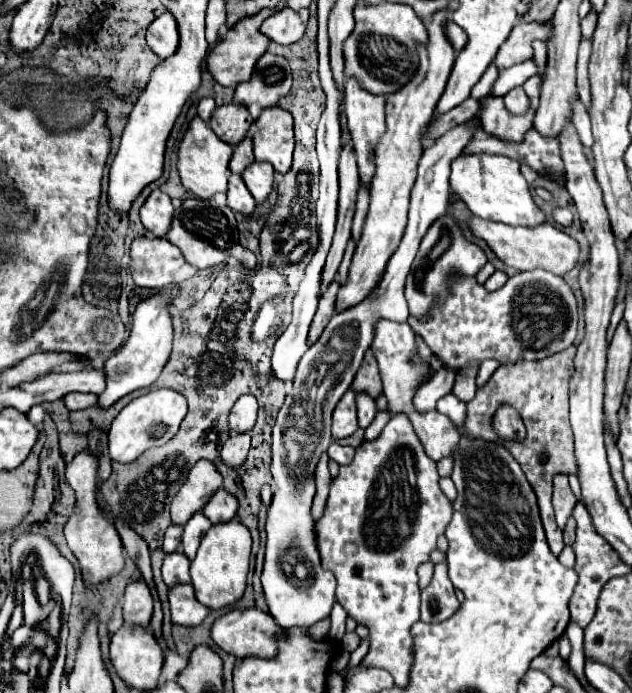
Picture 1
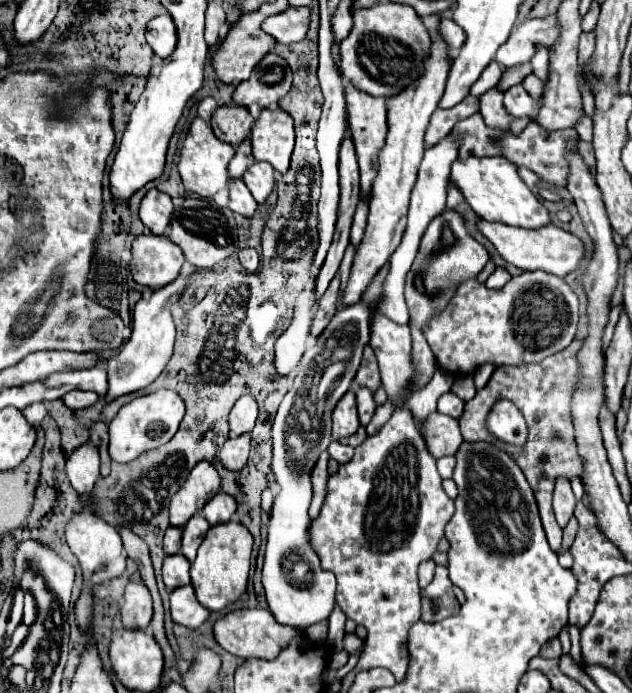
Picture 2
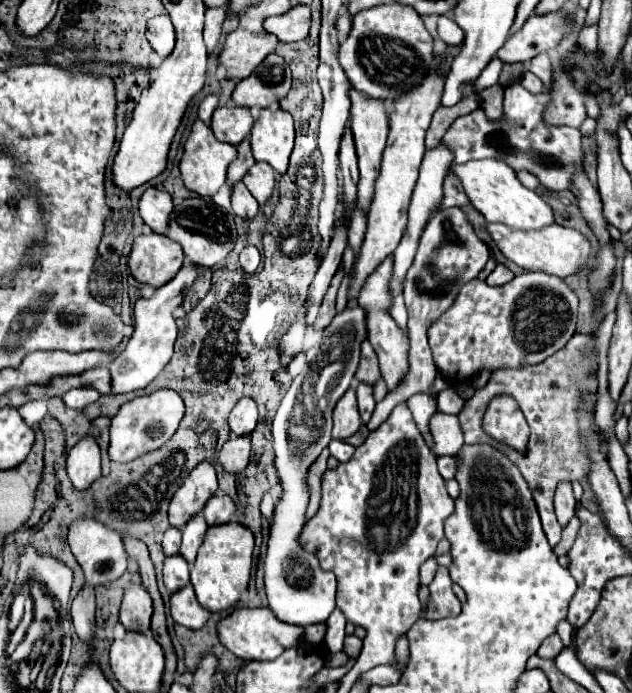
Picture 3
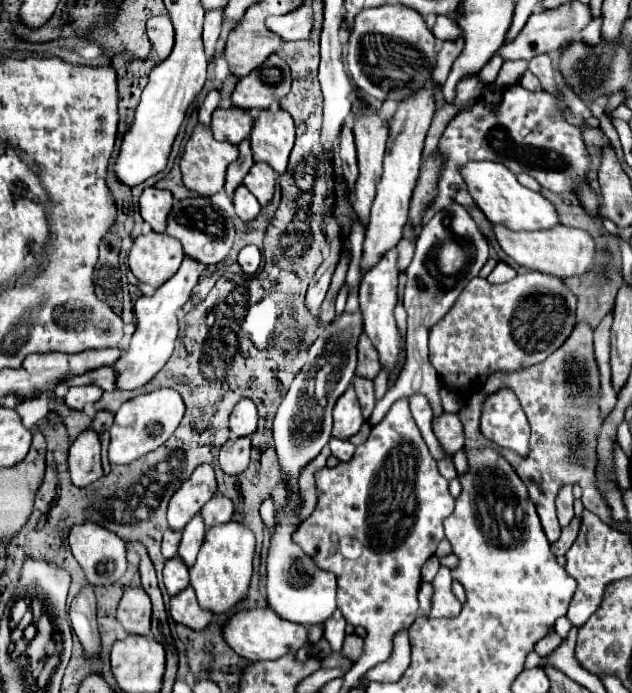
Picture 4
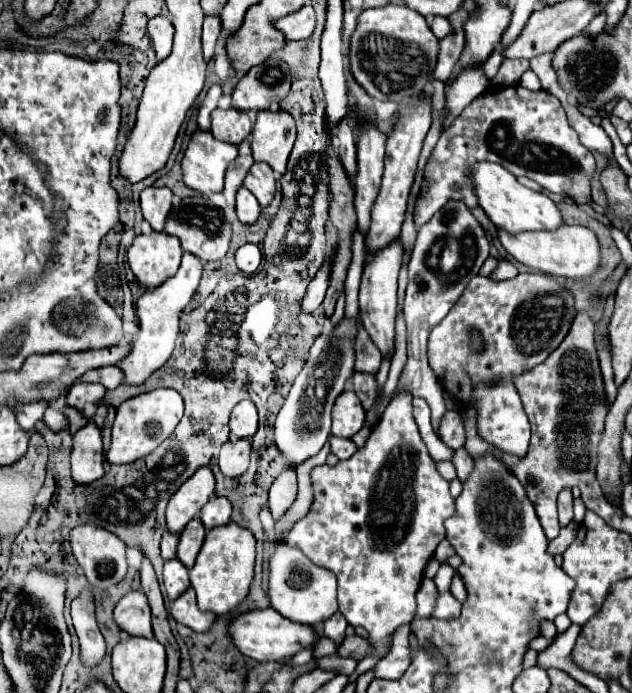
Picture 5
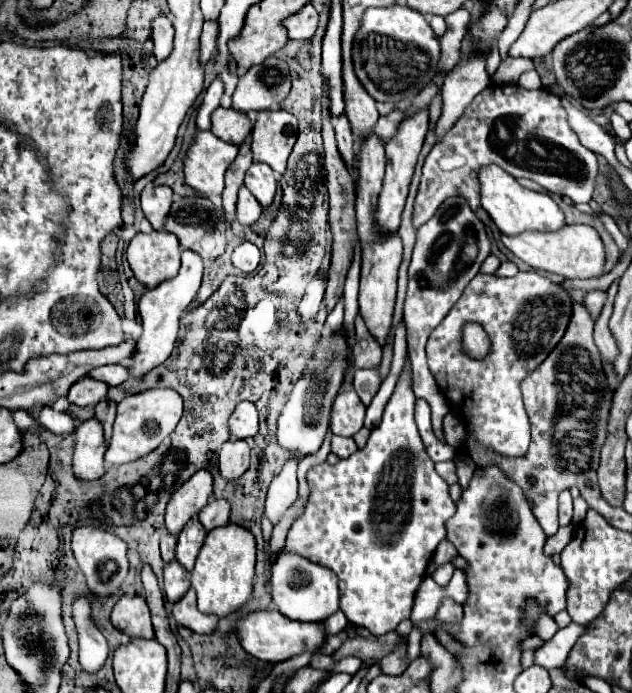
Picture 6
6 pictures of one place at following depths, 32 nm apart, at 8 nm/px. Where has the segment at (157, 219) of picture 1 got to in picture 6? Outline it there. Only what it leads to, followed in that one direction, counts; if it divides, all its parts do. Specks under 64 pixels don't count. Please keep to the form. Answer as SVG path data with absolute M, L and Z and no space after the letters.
M146 184L140 200L142 200L142 210L144 216L150 220L154 230L164 228L164 220L170 212L172 206L172 188L170 186L156 186L156 184Z

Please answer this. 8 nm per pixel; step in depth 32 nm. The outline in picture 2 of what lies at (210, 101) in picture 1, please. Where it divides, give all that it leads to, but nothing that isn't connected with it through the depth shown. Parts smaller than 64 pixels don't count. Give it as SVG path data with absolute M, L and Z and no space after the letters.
M208 96L208 98L204 98L204 100L200 102L200 106L198 106L198 116L200 116L204 122L210 122L210 118L212 118L212 114L214 114L216 108L218 108L216 98Z

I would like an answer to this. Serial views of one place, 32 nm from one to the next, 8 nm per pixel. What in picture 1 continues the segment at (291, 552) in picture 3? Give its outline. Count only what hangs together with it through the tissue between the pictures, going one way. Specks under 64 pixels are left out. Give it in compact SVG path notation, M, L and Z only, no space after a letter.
M456 126L446 132L434 146L426 148L418 164L418 178L412 188L408 226L402 236L398 250L392 254L384 278L374 294L374 298L364 300L344 312L336 312L322 332L322 336L308 348L302 356L292 392L284 398L282 408L272 430L272 476L274 476L274 498L268 508L268 542L266 542L266 562L262 570L262 588L270 614L282 628L310 628L312 624L330 616L334 606L336 578L332 572L322 570L316 544L312 544L312 524L310 506L314 498L314 468L320 454L328 450L330 436L330 416L336 402L350 388L364 352L372 344L375 326L380 319L406 322L408 304L404 300L404 282L410 272L412 260L418 252L420 240L424 238L430 224L440 218L448 208L450 196L450 164L460 156L462 148L472 138L466 126Z

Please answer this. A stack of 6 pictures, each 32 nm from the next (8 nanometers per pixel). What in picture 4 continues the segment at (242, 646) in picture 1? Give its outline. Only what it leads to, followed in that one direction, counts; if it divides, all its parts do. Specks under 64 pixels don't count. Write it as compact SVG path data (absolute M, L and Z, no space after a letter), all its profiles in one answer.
M254 608L254 610L242 610L234 614L224 626L224 638L240 656L254 662L278 660L288 652L296 652L304 646L310 646L308 628L280 618L272 608Z

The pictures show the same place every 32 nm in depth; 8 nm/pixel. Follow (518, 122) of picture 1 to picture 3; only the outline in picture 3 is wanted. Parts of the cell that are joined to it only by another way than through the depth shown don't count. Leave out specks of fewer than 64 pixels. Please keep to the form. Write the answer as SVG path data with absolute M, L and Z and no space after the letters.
M496 84L491 86L480 93L480 106L488 118L492 120L500 120L503 114L503 87Z

